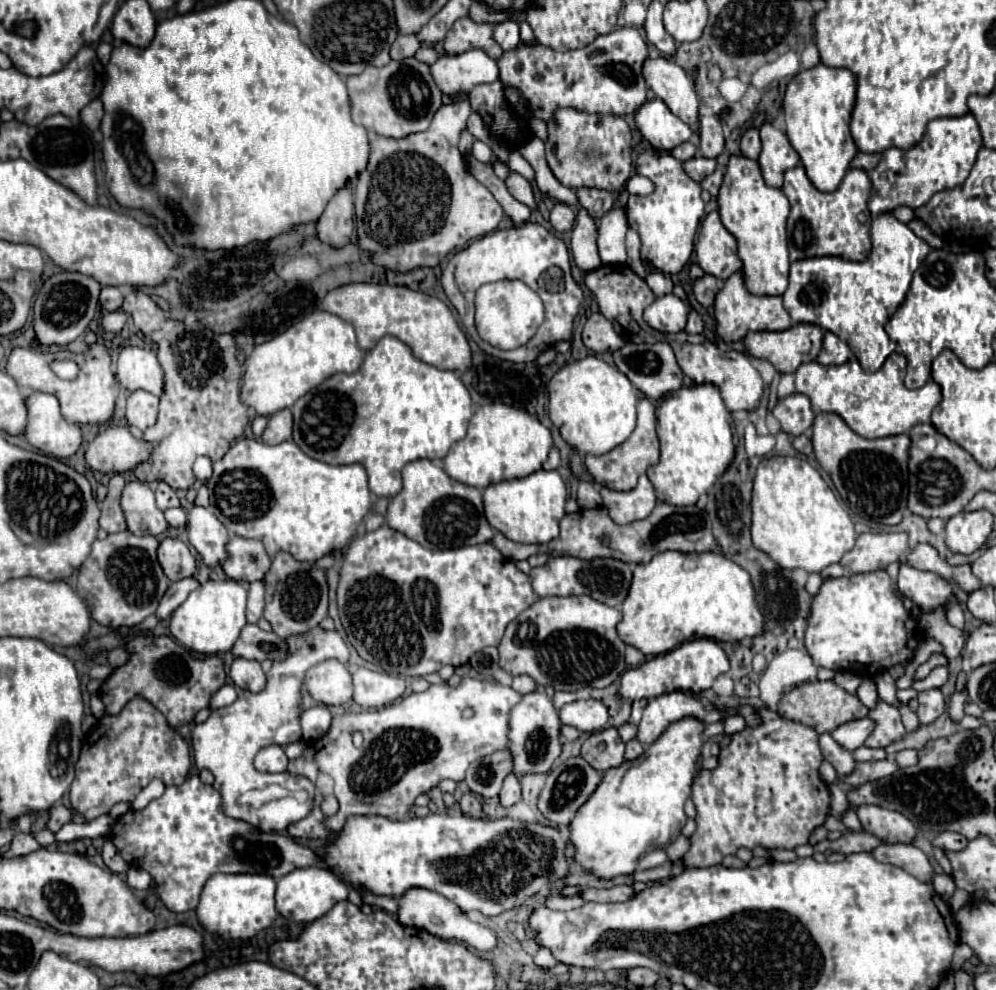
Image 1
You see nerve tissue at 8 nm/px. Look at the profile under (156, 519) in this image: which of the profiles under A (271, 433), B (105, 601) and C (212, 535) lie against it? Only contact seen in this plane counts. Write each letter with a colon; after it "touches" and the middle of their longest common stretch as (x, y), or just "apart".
A: apart
B: touches (142, 535)
C: apart

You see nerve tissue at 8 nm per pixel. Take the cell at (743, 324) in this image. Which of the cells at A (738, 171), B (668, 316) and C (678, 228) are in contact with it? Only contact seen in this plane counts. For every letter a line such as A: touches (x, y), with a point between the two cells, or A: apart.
A: touches (753, 293)
B: apart
C: apart

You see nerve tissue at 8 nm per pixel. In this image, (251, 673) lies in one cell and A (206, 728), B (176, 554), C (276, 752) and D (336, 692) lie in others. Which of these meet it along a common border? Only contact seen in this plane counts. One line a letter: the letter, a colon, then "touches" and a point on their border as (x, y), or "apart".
A: touches (257, 692)
B: apart
C: apart
D: apart

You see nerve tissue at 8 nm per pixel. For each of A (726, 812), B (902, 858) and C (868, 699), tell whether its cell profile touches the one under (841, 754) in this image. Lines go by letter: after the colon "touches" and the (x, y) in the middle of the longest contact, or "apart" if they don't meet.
A: touches (820, 747)
B: apart
C: apart

